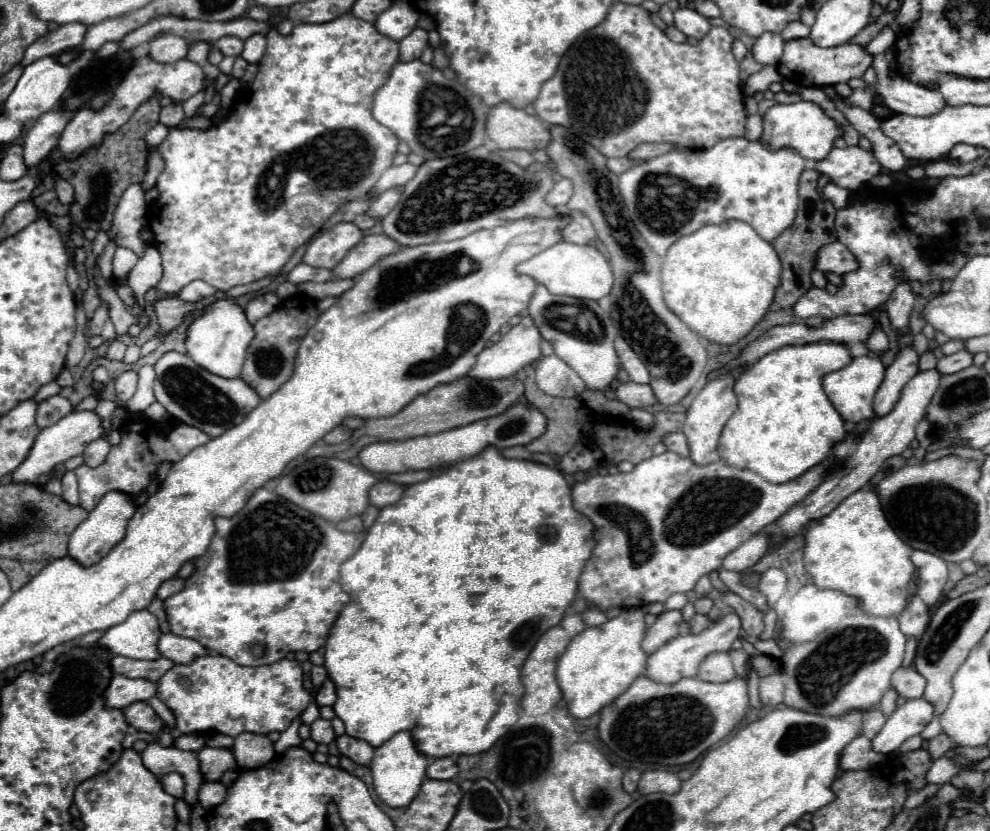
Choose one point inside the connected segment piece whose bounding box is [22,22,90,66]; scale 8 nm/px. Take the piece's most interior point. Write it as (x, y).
(66, 36)

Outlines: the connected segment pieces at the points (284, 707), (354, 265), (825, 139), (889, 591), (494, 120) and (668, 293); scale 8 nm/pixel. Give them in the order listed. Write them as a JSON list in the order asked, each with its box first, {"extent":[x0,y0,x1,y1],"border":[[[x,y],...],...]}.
[{"extent":[158,656,312,736],"border":[[[204,656],[196,658],[190,664],[176,664],[164,678],[158,682],[158,698],[176,714],[176,728],[182,734],[192,732],[220,732],[228,736],[238,736],[242,732],[254,732],[254,734],[270,734],[274,730],[282,732],[286,730],[296,716],[304,712],[304,708],[310,704],[312,696],[304,688],[304,672],[296,660],[278,660],[268,666],[248,668],[240,666],[234,660],[226,656]]]},{"extent":[332,234,400,278],"border":[[[368,234],[358,246],[354,246],[354,250],[348,252],[348,258],[344,258],[344,262],[340,262],[340,266],[336,266],[332,272],[336,274],[336,278],[356,278],[372,264],[398,250],[400,244],[386,234]]]},{"extent":[760,102,842,160],"border":[[[796,102],[796,104],[776,104],[764,114],[764,134],[760,142],[770,150],[778,148],[792,148],[806,160],[824,160],[828,152],[834,148],[834,140],[842,138],[842,126],[830,118],[818,104],[814,102]]]},{"extent":[804,488,914,616],"border":[[[862,488],[840,502],[830,514],[806,526],[804,566],[816,586],[856,596],[866,614],[898,616],[906,606],[908,582],[914,574],[914,550],[888,524],[878,494]]]},{"extent":[486,104,550,150],"border":[[[508,104],[494,106],[488,114],[486,126],[488,138],[500,150],[544,150],[550,140],[550,128],[538,116],[526,114],[524,110],[512,108]]]},{"extent":[662,220,782,344],"border":[[[730,220],[718,226],[702,226],[700,230],[676,240],[662,268],[662,290],[668,308],[694,332],[716,344],[736,344],[742,340],[768,312],[774,292],[780,286],[782,262],[774,246],[762,240],[752,226],[740,220]]]}]

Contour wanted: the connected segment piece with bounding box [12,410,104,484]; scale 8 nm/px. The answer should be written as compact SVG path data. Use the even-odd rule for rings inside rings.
M82 410L82 412L72 412L68 416L64 416L60 422L56 422L50 428L40 430L28 458L18 466L18 470L12 474L14 482L24 482L24 484L34 484L38 480L40 474L50 472L56 464L64 464L68 458L78 456L84 452L84 448L102 438L104 428L102 428L102 418L94 412L94 410Z

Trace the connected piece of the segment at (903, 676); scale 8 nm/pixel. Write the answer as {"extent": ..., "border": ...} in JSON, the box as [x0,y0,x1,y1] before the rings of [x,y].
{"extent":[892,666,926,698],"border":[[[902,666],[892,676],[892,686],[904,698],[922,698],[924,688],[926,688],[926,678],[920,672],[916,672],[914,668],[904,668]]]}

